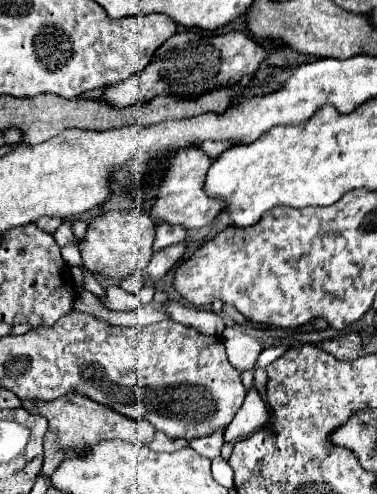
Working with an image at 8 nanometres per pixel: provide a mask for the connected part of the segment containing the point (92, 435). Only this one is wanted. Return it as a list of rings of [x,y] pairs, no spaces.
[[[63,396],[53,402],[41,402],[41,400],[21,400],[23,408],[35,414],[43,414],[51,424],[49,432],[45,436],[45,462],[41,474],[51,476],[53,470],[63,460],[63,454],[67,450],[81,450],[91,442],[105,440],[105,438],[119,438],[119,440],[131,440],[131,442],[149,442],[155,434],[155,428],[147,420],[135,420],[127,418],[103,404],[95,404],[95,400],[87,400],[87,396]]]

